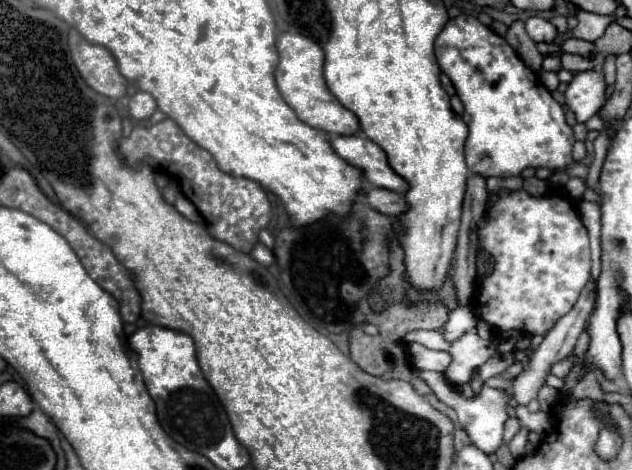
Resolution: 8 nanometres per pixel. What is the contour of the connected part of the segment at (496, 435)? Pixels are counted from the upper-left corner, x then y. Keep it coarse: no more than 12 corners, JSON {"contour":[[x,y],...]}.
{"contour":[[419,372],[457,412],[473,446],[493,454],[503,442],[509,398],[483,384],[467,400],[439,372]]}

